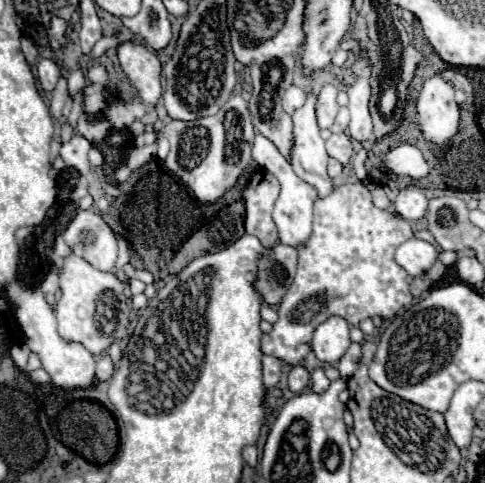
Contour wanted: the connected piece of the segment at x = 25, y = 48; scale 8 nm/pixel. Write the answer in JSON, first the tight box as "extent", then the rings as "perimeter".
{"extent":[22,36,38,64],"perimeter":[[[24,36],[24,38],[22,38],[22,52],[26,54],[26,60],[32,64],[34,58],[38,56],[38,46],[36,46],[36,42],[32,42],[32,38]]]}

